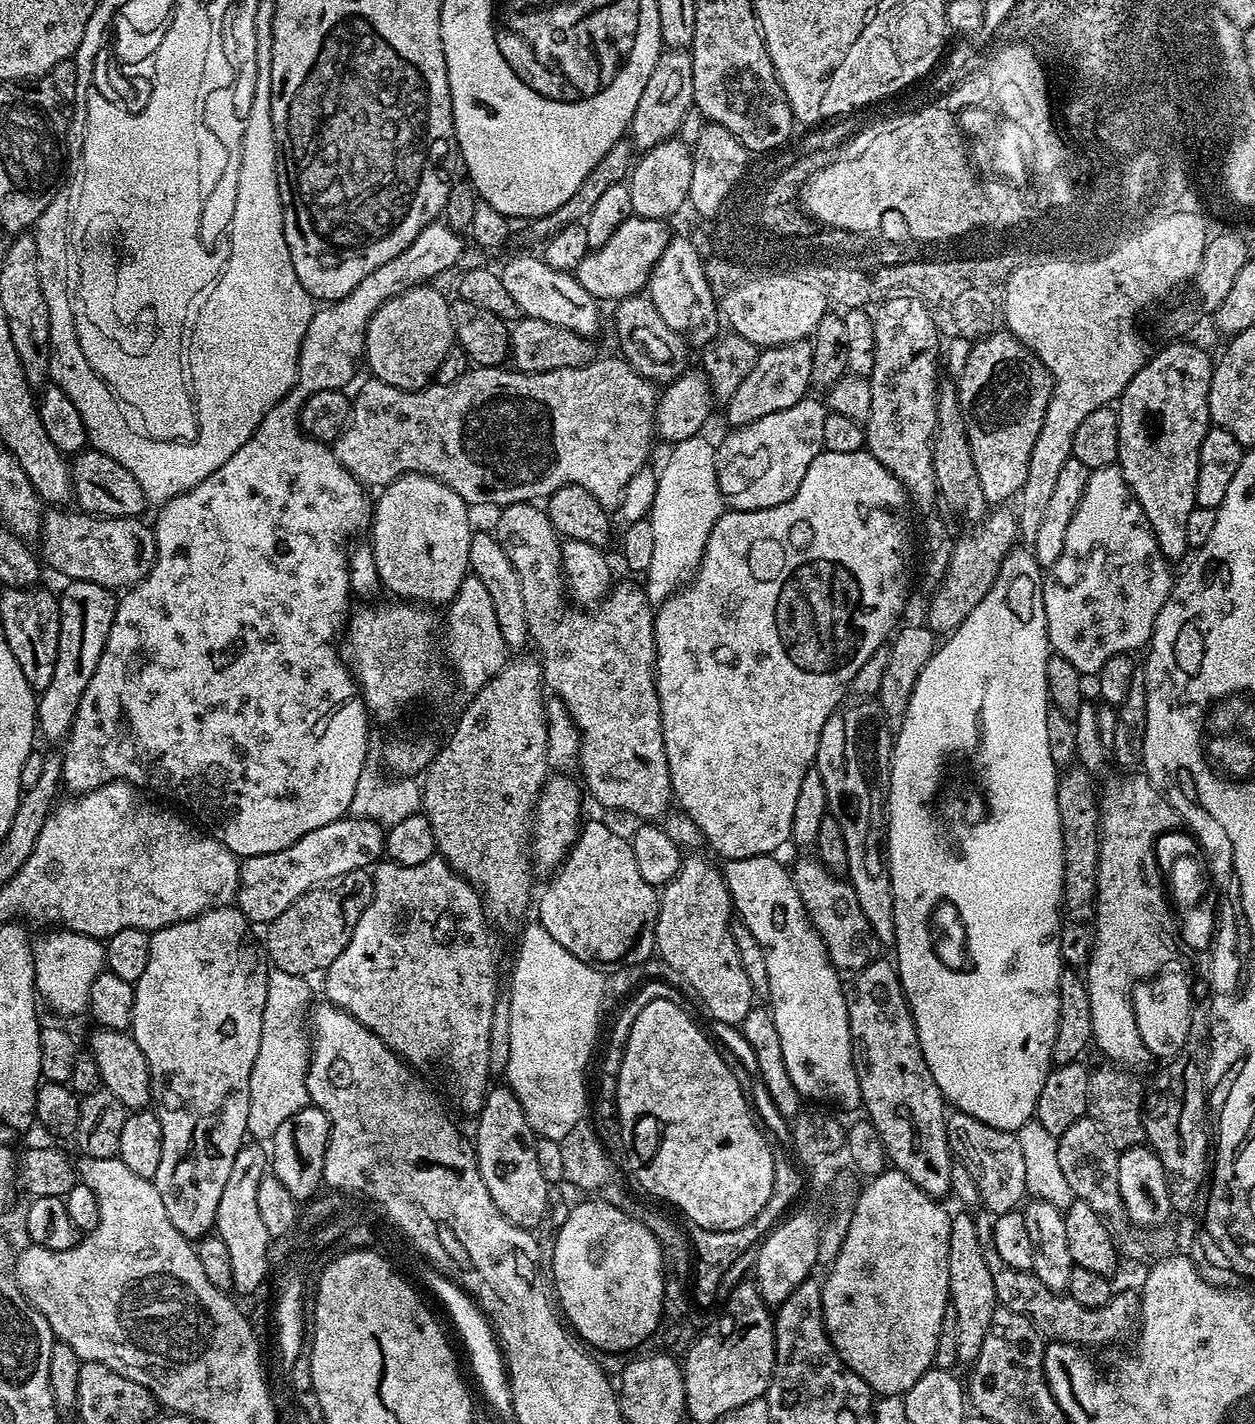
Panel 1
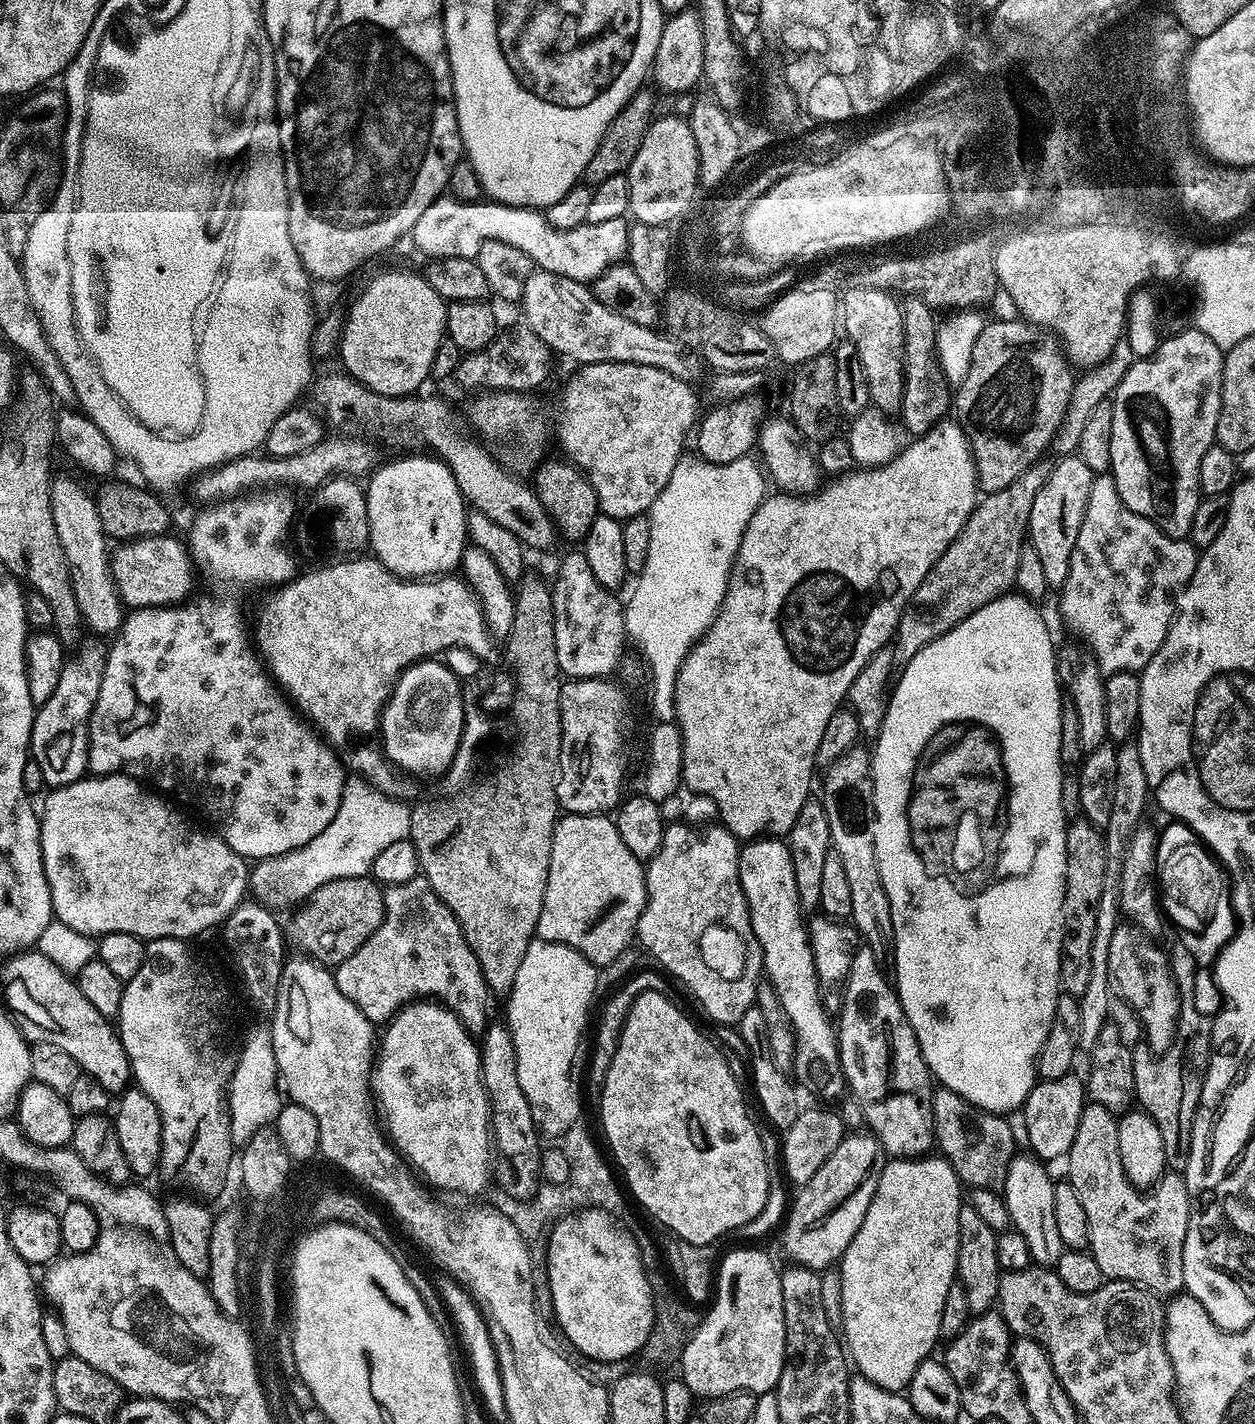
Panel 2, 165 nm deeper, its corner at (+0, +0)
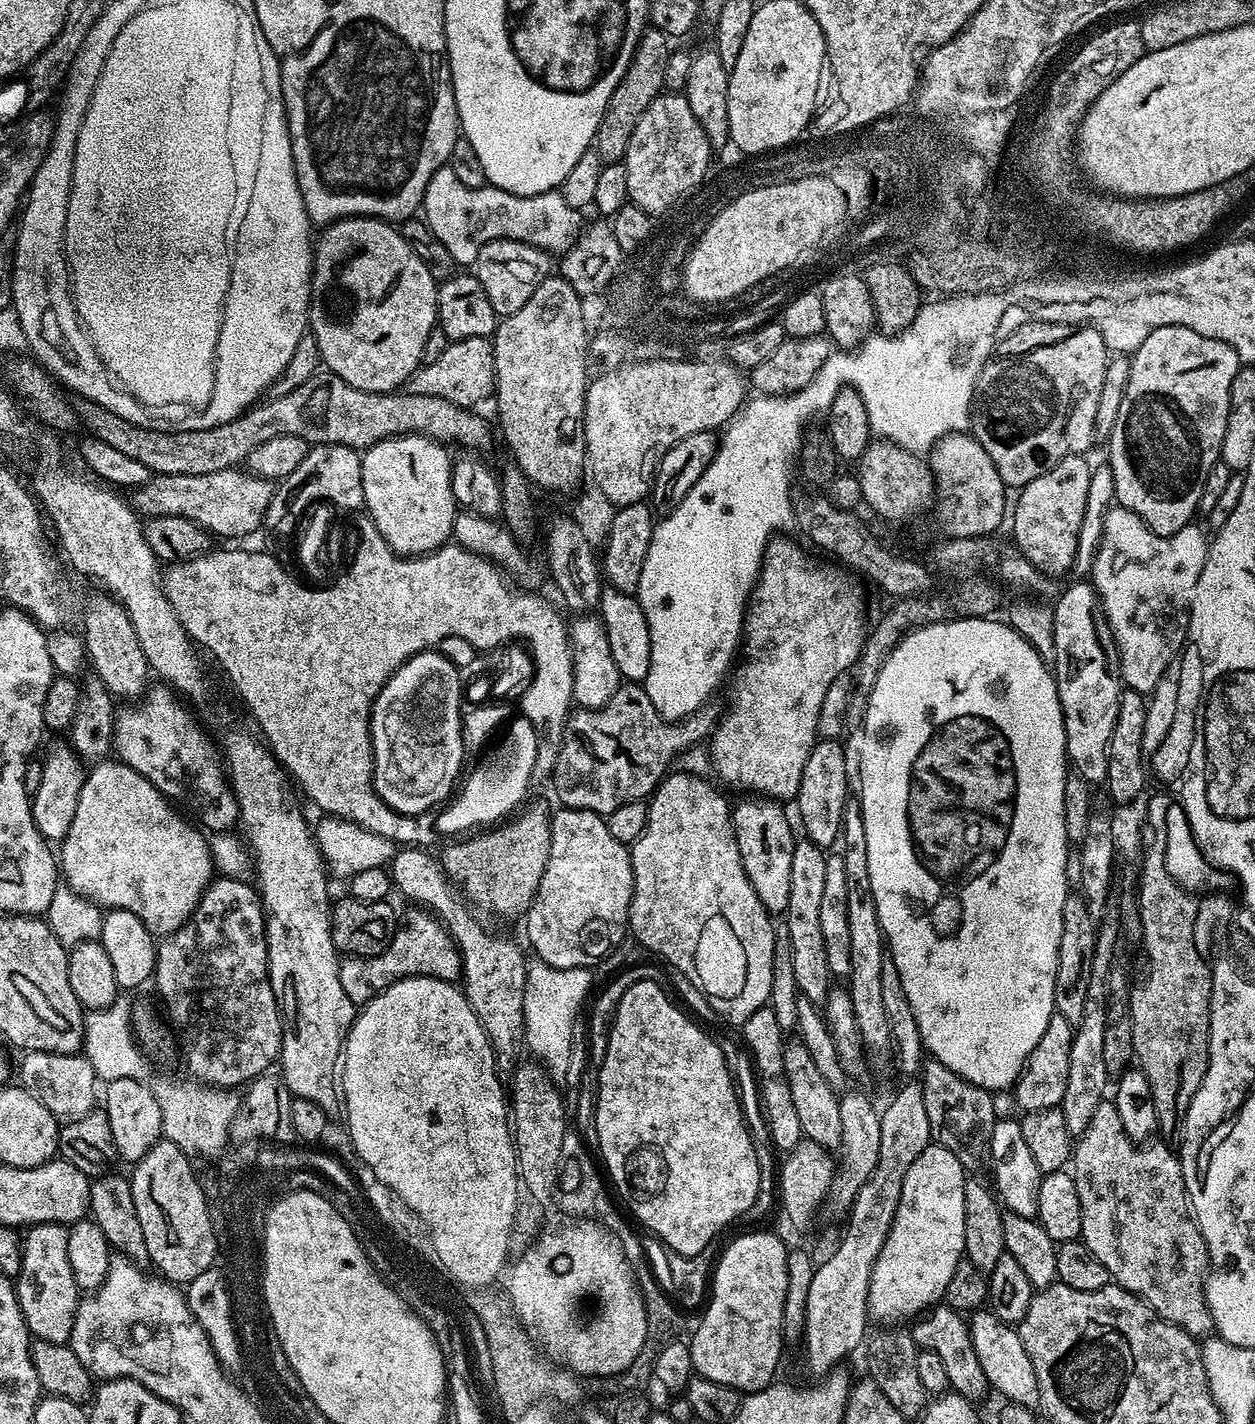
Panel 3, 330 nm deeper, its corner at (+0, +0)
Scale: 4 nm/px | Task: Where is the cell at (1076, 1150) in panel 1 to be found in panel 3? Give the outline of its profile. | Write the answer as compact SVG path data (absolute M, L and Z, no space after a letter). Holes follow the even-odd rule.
M1106 1098L1094 1110L1090 1126L1075 1141L1070 1161L1074 1186L1078 1186L1078 1202L1082 1202L1080 1239L1120 1287L1145 1300L1163 1320L1177 1324L1191 1336L1204 1338L1213 1331L1212 1315L1204 1297L1210 1267L1208 1247L1188 1202L1179 1155L1173 1149L1171 1152L1167 1143L1156 1143L1137 1142L1128 1137L1111 1099Z

